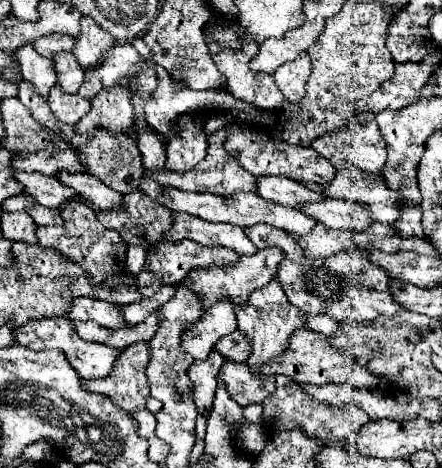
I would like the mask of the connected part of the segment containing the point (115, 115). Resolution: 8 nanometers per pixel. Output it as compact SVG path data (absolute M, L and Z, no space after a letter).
M22 80L18 84L18 98L24 106L28 106L32 116L42 126L56 132L60 138L64 138L66 142L70 142L74 148L78 148L84 154L84 158L80 160L82 164L88 166L88 174L100 178L106 186L110 186L112 190L120 194L128 194L138 188L140 178L144 176L144 168L142 168L142 158L140 158L136 140L128 132L134 124L134 110L128 100L128 92L122 86L116 86L114 90L100 90L100 94L92 98L92 114L86 114L74 126L66 126L58 122L54 114L50 112L46 98L40 98L40 94L36 94L36 88L30 82Z

